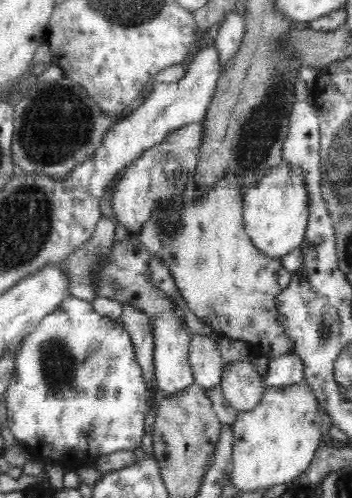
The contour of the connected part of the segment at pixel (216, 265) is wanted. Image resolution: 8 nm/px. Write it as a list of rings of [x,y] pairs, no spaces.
[[[228,173],[226,177],[222,177],[220,181],[216,181],[216,183],[214,183],[214,189],[210,189],[210,191],[208,191],[208,193],[204,193],[204,195],[195,195],[192,200],[187,203],[183,202],[182,193],[180,193],[180,195],[176,195],[176,197],[172,197],[172,199],[168,199],[168,201],[164,201],[164,203],[162,203],[163,205],[155,210],[153,217],[148,219],[145,225],[142,225],[142,229],[139,231],[138,239],[140,239],[140,243],[142,243],[142,245],[149,251],[151,256],[164,261],[164,264],[168,266],[168,270],[170,270],[170,272],[172,272],[172,276],[174,276],[174,281],[178,291],[186,300],[190,311],[196,314],[196,316],[204,322],[204,325],[211,327],[215,336],[226,335],[229,338],[237,339],[238,341],[261,344],[262,355],[267,356],[268,358],[275,358],[282,354],[292,354],[293,341],[286,335],[285,329],[279,321],[279,313],[275,299],[283,289],[286,289],[286,286],[290,283],[293,272],[289,272],[282,265],[280,259],[266,256],[264,252],[260,252],[260,250],[254,246],[254,242],[250,240],[248,234],[246,234],[243,224],[244,191],[243,187],[241,187],[242,184],[243,183],[241,183],[241,179],[239,179],[239,177],[234,177]]]

